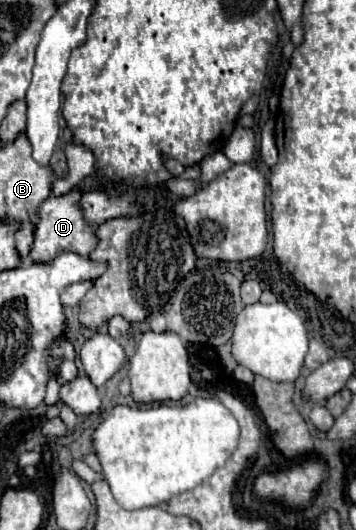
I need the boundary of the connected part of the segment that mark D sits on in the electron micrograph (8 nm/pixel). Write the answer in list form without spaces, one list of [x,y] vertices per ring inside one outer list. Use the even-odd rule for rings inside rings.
[[[72,188],[64,196],[50,196],[46,202],[42,202],[42,206],[38,208],[40,222],[34,230],[34,246],[30,250],[30,256],[34,258],[34,262],[50,262],[50,258],[54,258],[54,254],[58,254],[58,250],[74,250],[76,254],[88,256],[96,248],[96,244],[98,244],[96,226],[92,226],[84,218],[80,200],[82,200],[82,190]]]

